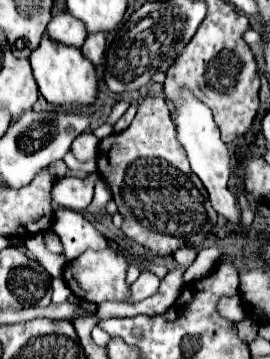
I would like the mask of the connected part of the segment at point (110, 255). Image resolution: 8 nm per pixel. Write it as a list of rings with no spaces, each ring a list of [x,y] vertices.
[[[106,247],[104,251],[84,251],[78,259],[70,261],[64,269],[64,281],[72,289],[72,293],[78,299],[84,299],[88,303],[104,303],[104,301],[128,301],[130,295],[130,283],[126,281],[126,269],[128,269],[128,257],[120,249]]]

